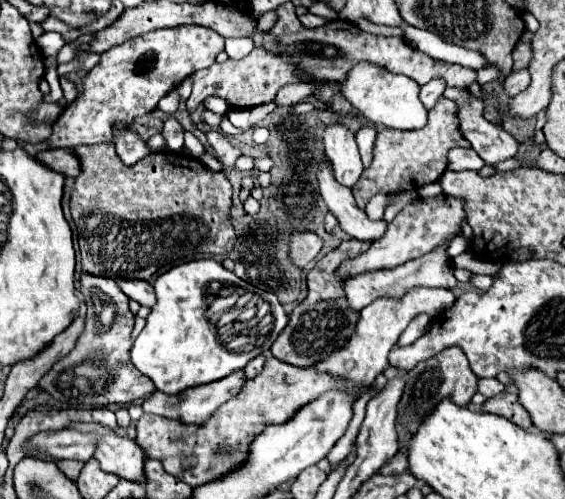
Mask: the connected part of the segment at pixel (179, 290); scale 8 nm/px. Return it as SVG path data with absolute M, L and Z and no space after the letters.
M197 259L191 263L177 265L163 273L153 285L157 293L157 303L147 317L145 329L137 335L133 343L131 361L163 393L179 393L187 387L223 379L225 375L243 369L253 357L265 351L263 347L259 347L251 353L231 353L221 345L215 333L215 325L211 325L205 315L207 301L203 301L203 289L211 281L231 281L233 285L246 291L257 293L256 287L239 279L235 273L227 271L215 259Z

